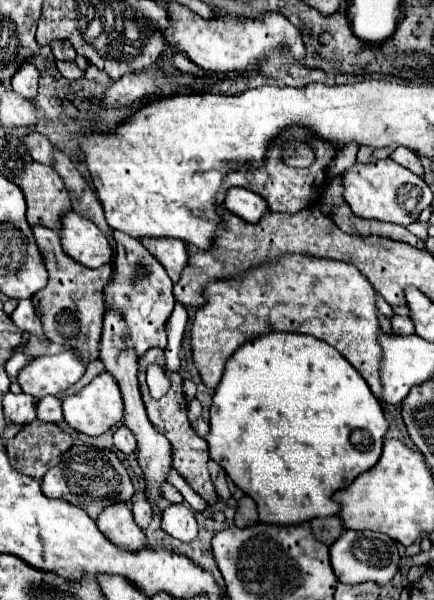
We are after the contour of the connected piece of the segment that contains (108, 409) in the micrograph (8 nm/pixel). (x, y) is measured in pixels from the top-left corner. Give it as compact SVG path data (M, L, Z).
M107 372L95 376L85 388L63 400L63 418L73 430L87 436L99 436L107 432L123 418L123 402L121 402L121 392L117 390L117 382L113 382L113 378L109 378Z

